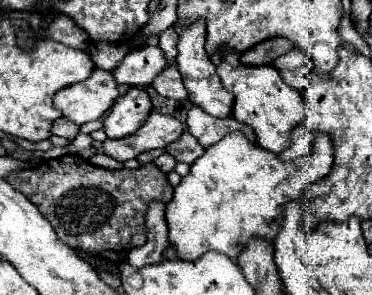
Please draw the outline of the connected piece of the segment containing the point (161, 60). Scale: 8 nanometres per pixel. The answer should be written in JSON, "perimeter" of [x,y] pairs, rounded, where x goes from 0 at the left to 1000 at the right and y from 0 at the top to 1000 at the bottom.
{"perimeter":[[[390,156],[347,176],[298,251],[315,285],[401,292],[444,224],[444,176],[427,156]]]}

